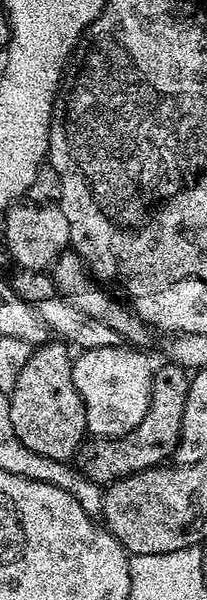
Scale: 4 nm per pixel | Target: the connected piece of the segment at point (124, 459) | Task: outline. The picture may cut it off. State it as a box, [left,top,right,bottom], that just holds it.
[79,364,190,484]

